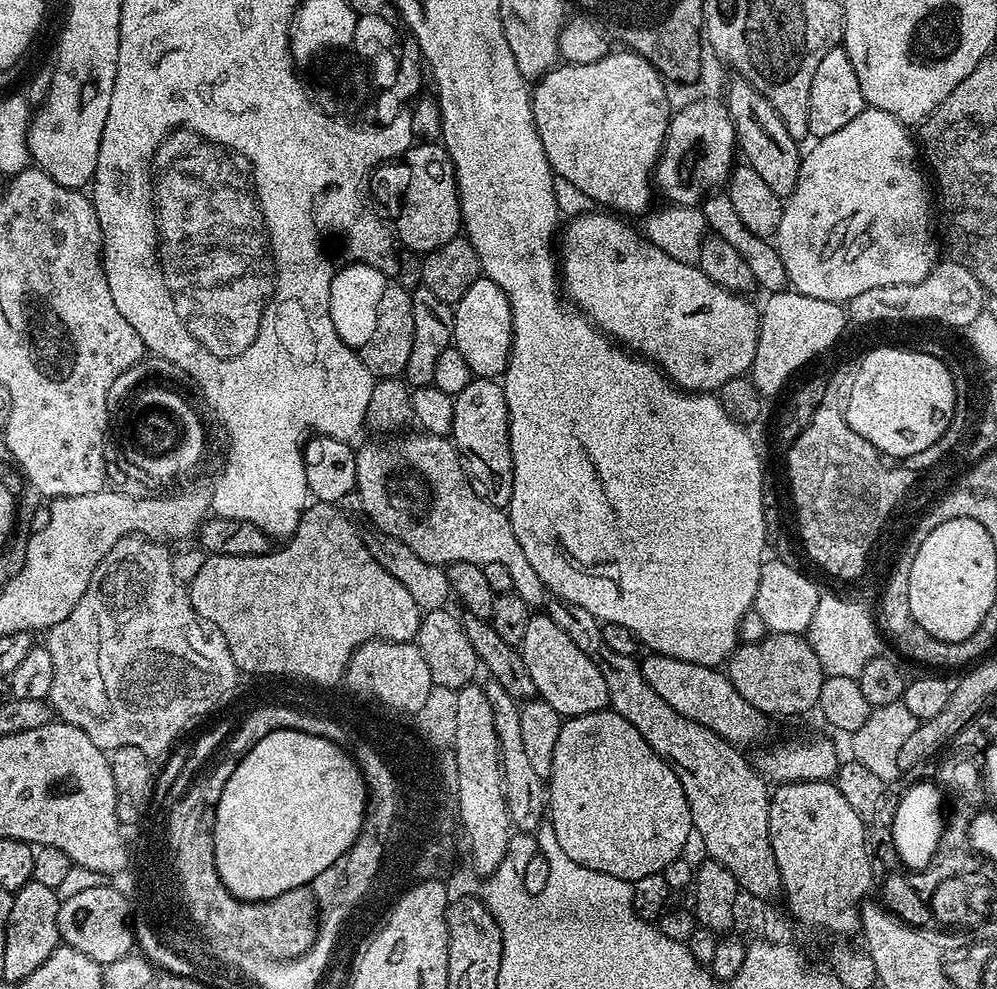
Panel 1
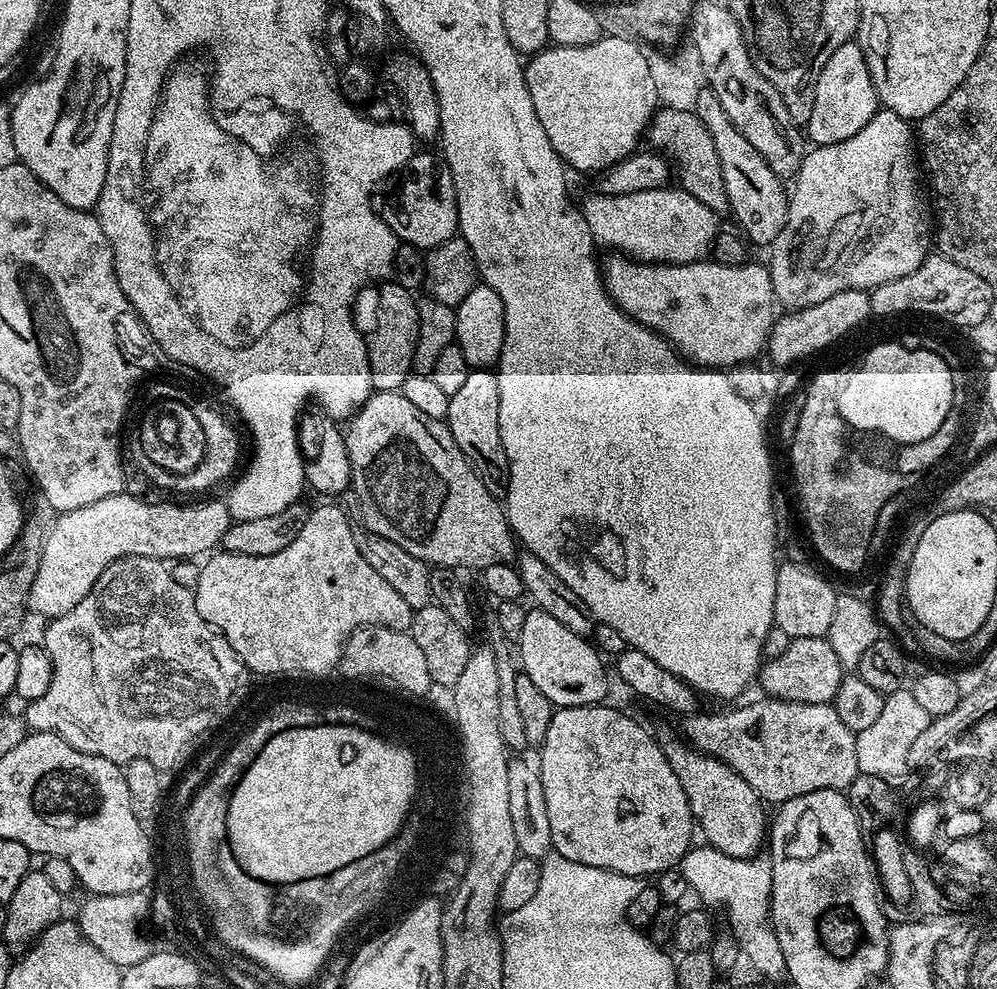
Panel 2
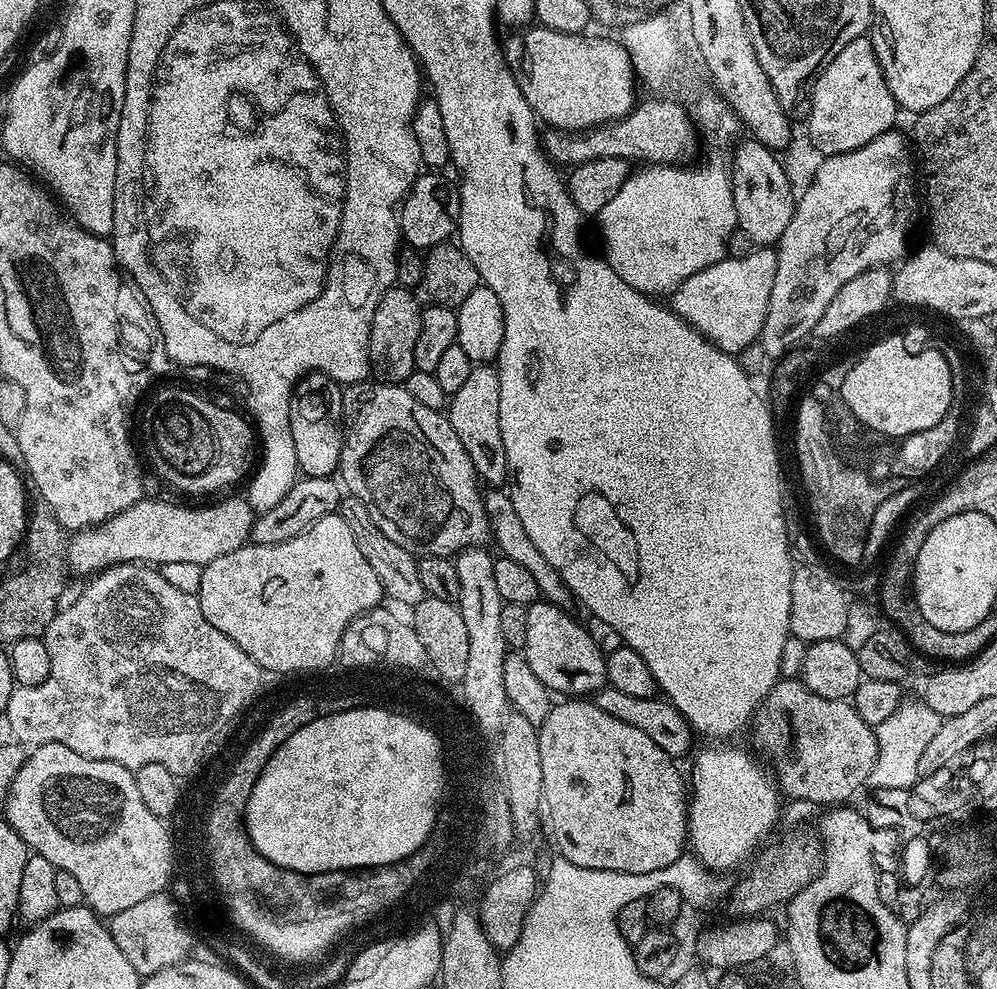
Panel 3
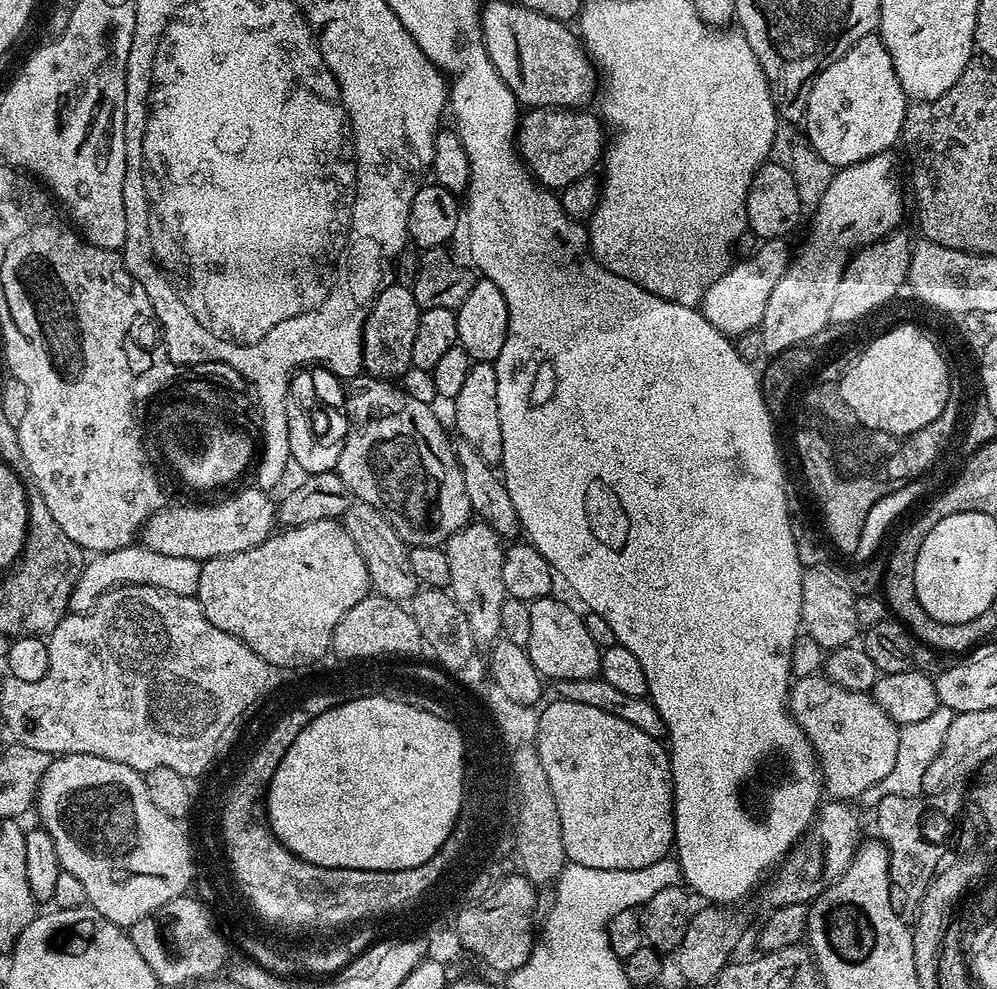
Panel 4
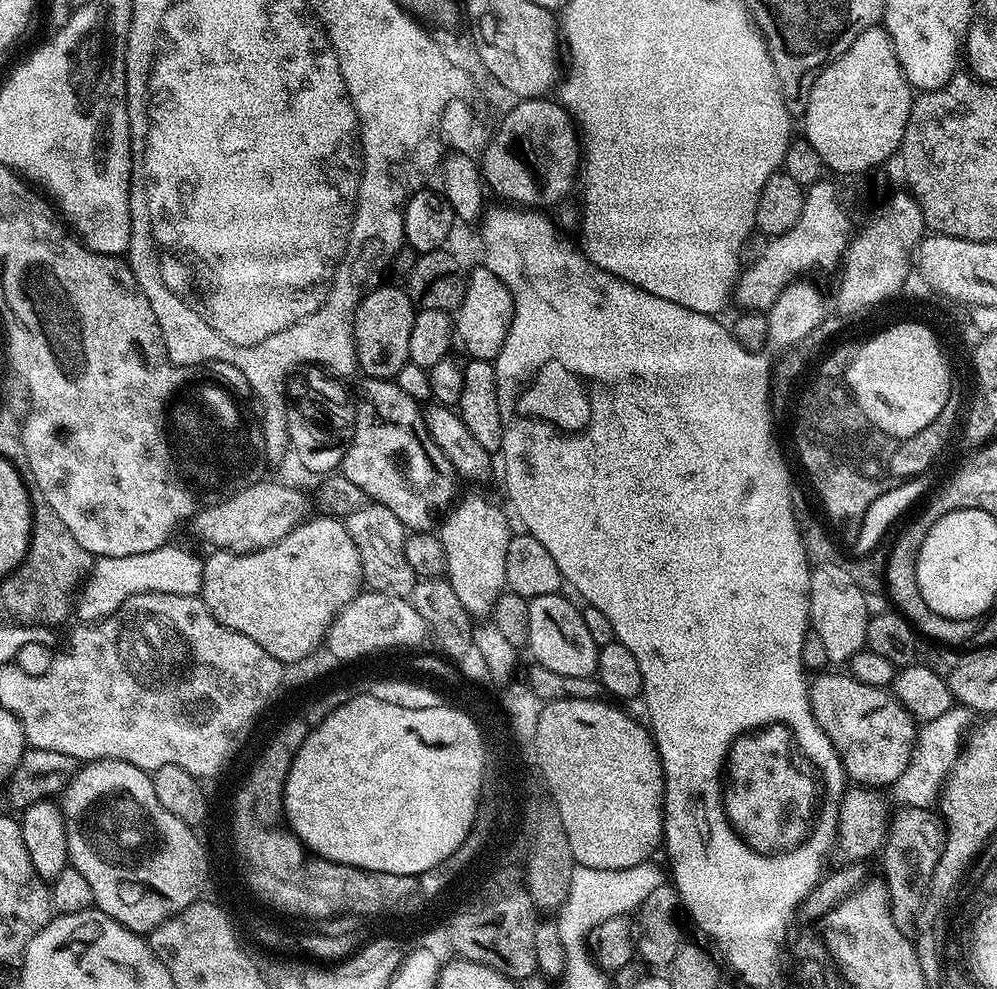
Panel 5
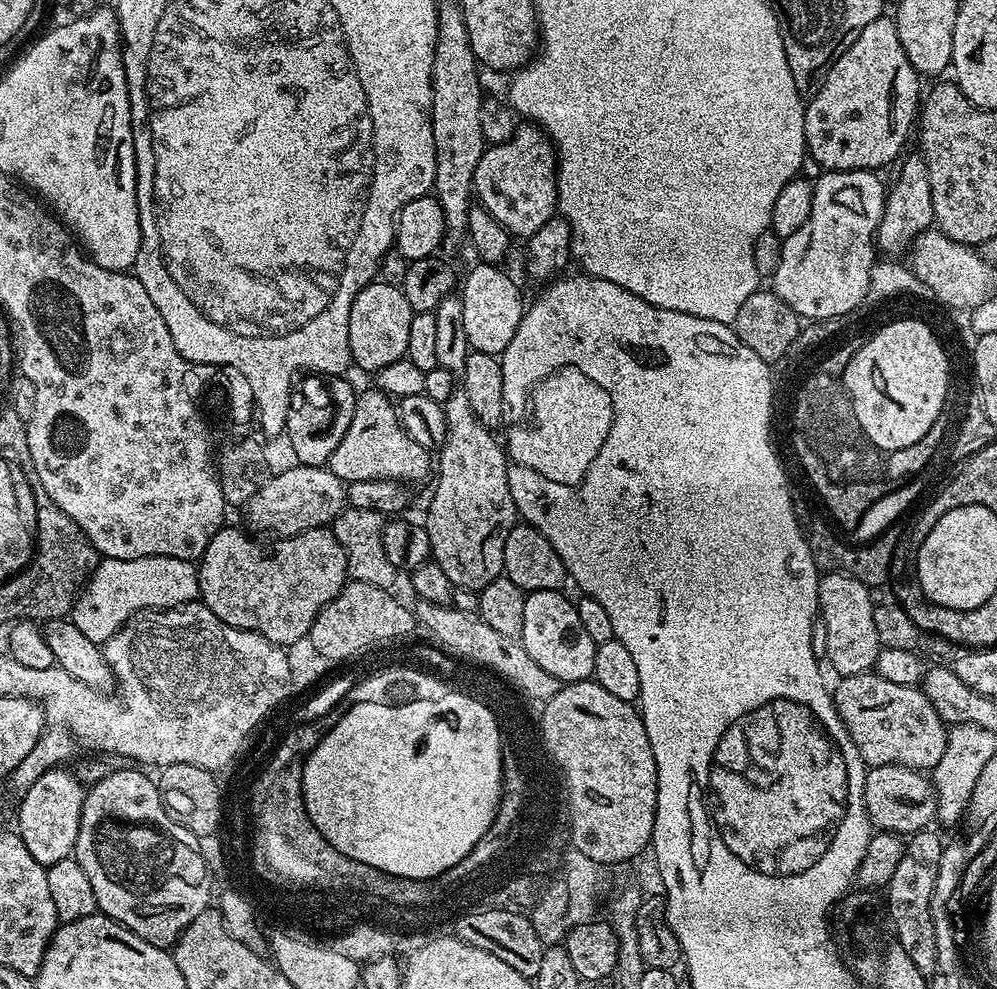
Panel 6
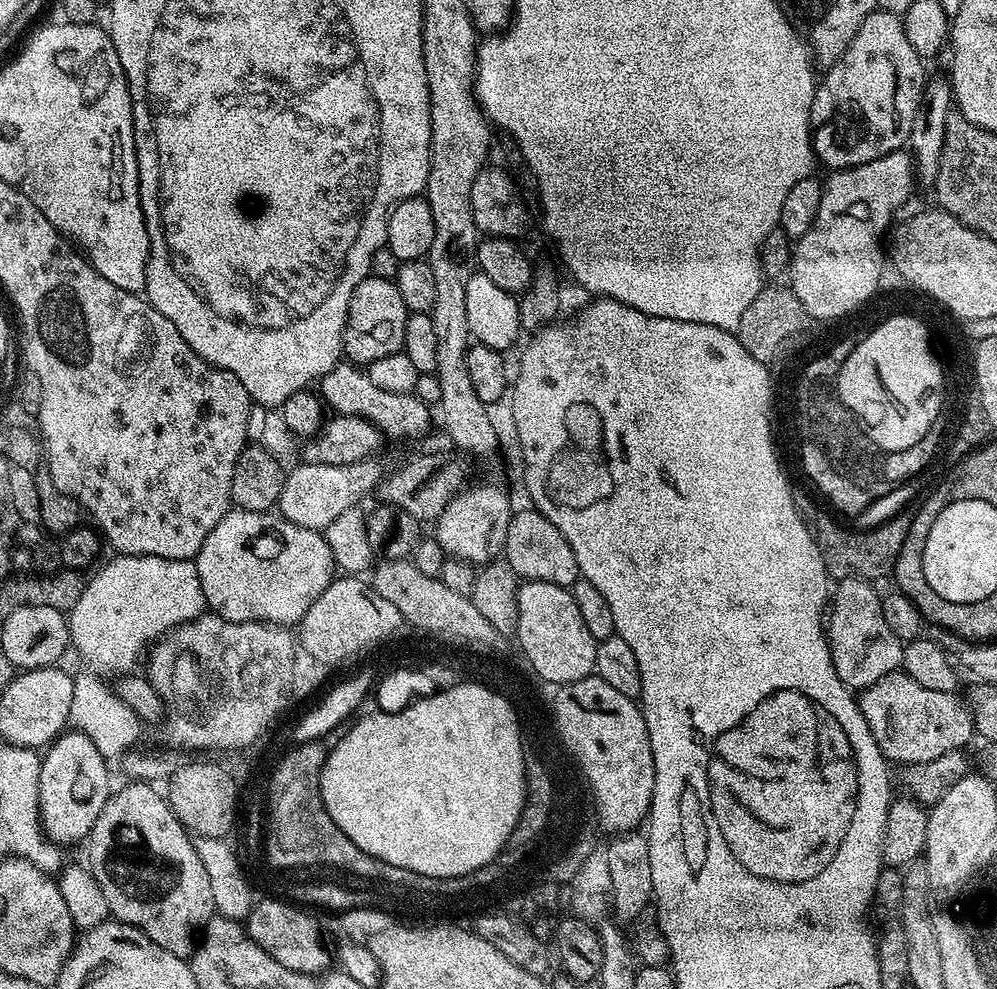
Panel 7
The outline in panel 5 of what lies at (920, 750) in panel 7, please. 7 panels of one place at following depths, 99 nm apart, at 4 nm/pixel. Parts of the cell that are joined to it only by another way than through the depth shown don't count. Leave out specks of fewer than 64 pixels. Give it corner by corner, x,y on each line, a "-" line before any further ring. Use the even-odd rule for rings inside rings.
828,670
825,676
820,676
811,681
808,697
812,703
812,713
822,730
830,738
833,747
840,755
844,763
844,770
849,781
857,785
865,786
892,786
896,783
902,773
906,770
911,756
916,751
918,739
918,724
912,713
908,712
906,706
900,699
889,691
888,688
878,686
866,686
866,682
858,682
850,674
842,673
840,670

